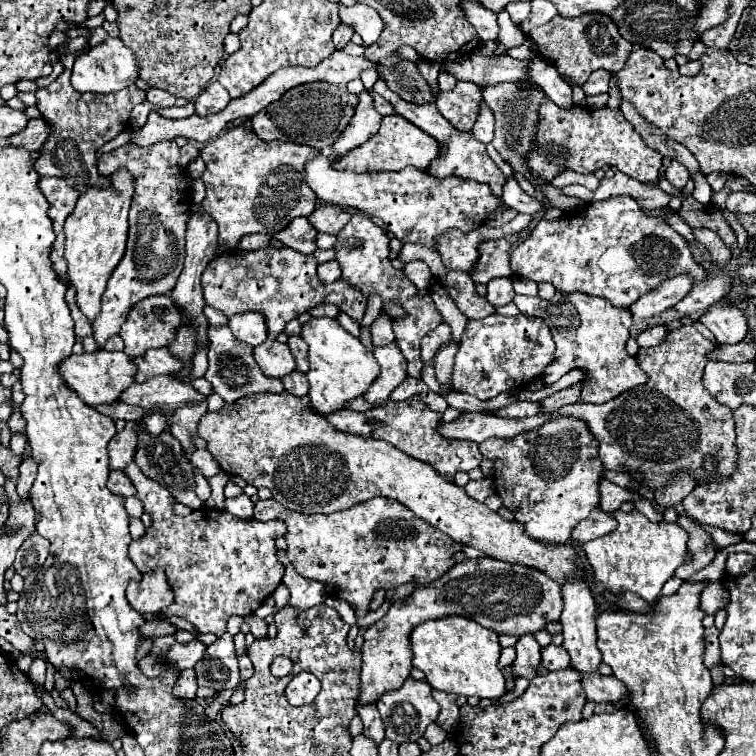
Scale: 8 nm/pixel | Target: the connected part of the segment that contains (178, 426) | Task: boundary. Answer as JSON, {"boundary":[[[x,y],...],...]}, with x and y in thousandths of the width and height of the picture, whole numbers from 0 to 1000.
{"boundary":[[[266,532],[255,537],[239,537],[224,553],[224,571],[229,574],[229,579],[237,582],[242,593],[242,603],[247,608],[253,608],[253,601],[258,598],[255,577],[261,577],[261,558],[271,545],[274,545],[274,534]]]}

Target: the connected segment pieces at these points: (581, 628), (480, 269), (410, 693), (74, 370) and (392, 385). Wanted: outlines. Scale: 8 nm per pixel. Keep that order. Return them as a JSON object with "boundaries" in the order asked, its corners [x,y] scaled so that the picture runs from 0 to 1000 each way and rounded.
{"boundaries":[[[[766,762],[758,765],[745,775],[745,812],[742,812],[742,828],[745,828],[745,857],[755,865],[755,884],[771,889],[771,892],[787,892],[795,881],[795,862],[790,857],[790,836],[787,836],[787,791],[782,780],[776,778],[776,770]]],[[[676,310],[676,312],[668,312],[668,315],[639,320],[631,328],[634,341],[631,341],[626,357],[620,360],[623,370],[628,376],[644,376],[647,370],[652,370],[657,365],[676,365],[673,331],[679,328],[679,323],[684,317],[687,317],[687,310]]],[[[544,894],[533,902],[533,907],[528,913],[512,915],[509,921],[504,921],[504,926],[499,929],[499,937],[504,942],[509,966],[512,966],[512,976],[520,981],[552,981],[552,976],[560,974],[562,963],[567,958],[573,958],[578,952],[581,944],[581,931],[573,926],[570,921],[570,907],[560,899],[546,899]]],[[[128,463],[128,466],[110,466],[110,468],[94,468],[86,474],[78,484],[78,495],[83,505],[118,537],[131,537],[131,534],[147,534],[157,529],[157,521],[168,516],[176,508],[176,495],[179,495],[176,479],[171,479],[171,471],[165,466],[142,466],[142,463]]],[[[517,452],[515,458],[493,460],[493,468],[496,476],[504,481],[504,495],[485,516],[483,529],[496,537],[504,537],[515,529],[515,521],[538,500],[538,484],[536,484],[536,471],[525,463],[522,452]]]]}

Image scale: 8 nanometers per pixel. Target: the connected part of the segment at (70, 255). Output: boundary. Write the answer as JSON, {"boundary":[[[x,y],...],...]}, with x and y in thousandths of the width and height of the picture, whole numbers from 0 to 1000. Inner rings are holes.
{"boundary":[[[160,222],[144,233],[144,249],[126,251],[118,249],[104,259],[99,278],[89,286],[86,294],[86,341],[91,347],[91,370],[102,381],[102,402],[107,413],[126,423],[134,410],[134,392],[142,381],[142,370],[147,368],[152,352],[165,336],[168,320],[168,280],[176,262],[176,235]]]}

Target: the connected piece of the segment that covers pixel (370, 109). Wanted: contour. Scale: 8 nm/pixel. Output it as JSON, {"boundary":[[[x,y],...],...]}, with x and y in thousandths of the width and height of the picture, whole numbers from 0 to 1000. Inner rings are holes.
{"boundary":[[[483,119],[475,124],[475,140],[470,146],[467,159],[462,161],[462,167],[456,169],[456,175],[451,177],[451,183],[438,193],[438,204],[435,212],[443,212],[446,206],[462,201],[467,193],[480,190],[483,185],[488,185],[504,167],[504,151],[496,146],[493,140],[493,130],[491,124]]]}

